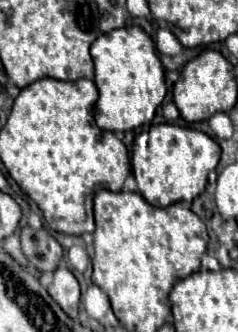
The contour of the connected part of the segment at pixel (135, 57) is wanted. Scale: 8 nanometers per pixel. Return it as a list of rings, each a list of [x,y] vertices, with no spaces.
[[[138,26],[118,28],[98,36],[90,46],[90,54],[96,66],[94,82],[100,92],[94,108],[96,124],[110,132],[126,132],[148,124],[166,96],[164,66],[152,38]]]

